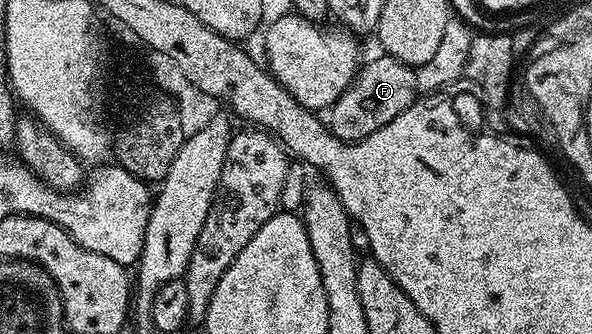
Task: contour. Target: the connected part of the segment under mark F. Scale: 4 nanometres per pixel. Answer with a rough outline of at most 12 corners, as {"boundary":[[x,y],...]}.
{"boundary":[[379,55],[326,123],[365,140],[418,98],[416,68]]}

